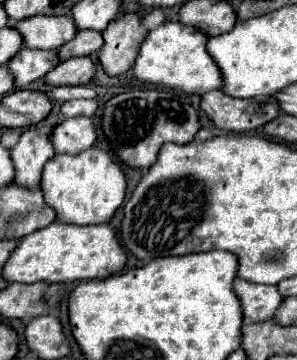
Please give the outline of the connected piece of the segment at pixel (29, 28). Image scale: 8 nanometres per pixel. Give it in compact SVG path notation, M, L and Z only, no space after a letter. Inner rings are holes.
M72 16L26 18L24 22L16 22L16 28L20 30L24 44L28 48L38 50L58 50L64 42L70 42L78 32L78 26L74 26Z

